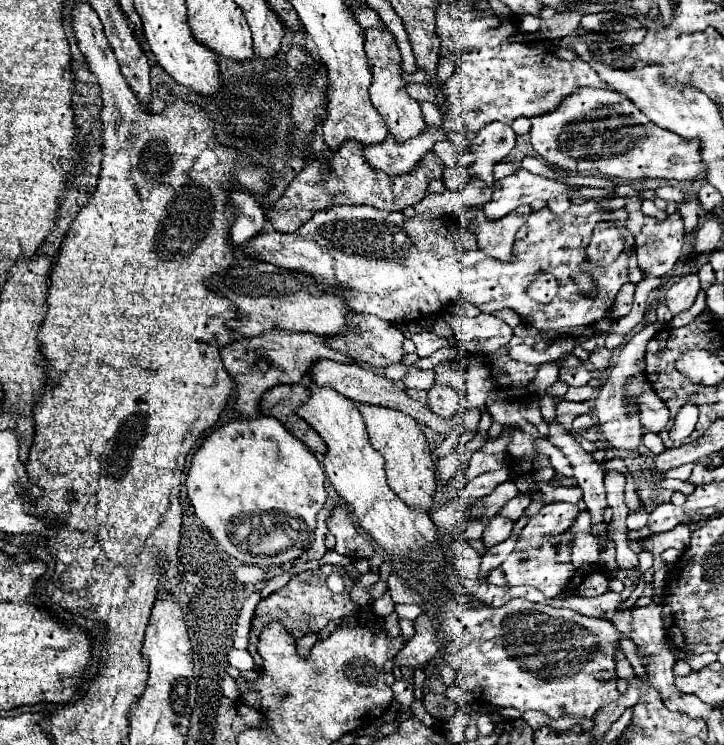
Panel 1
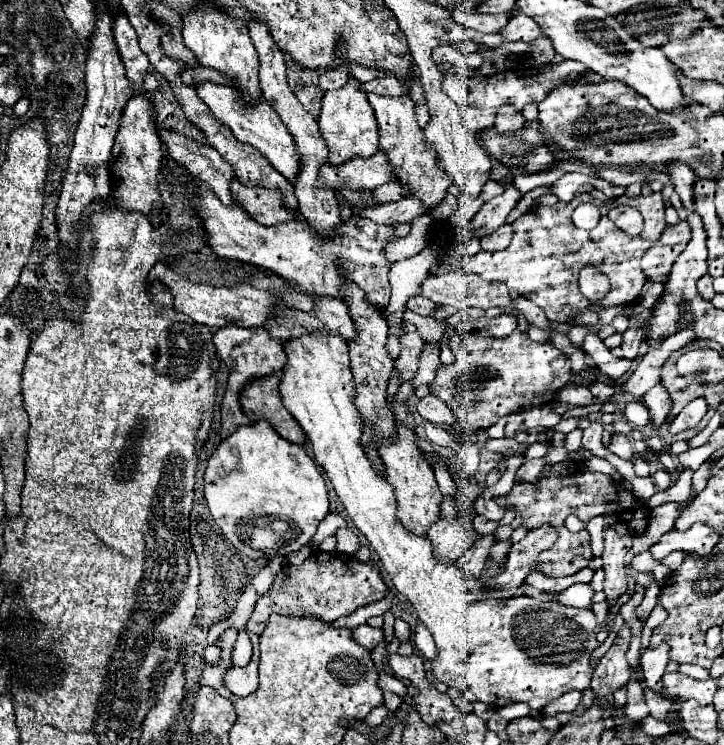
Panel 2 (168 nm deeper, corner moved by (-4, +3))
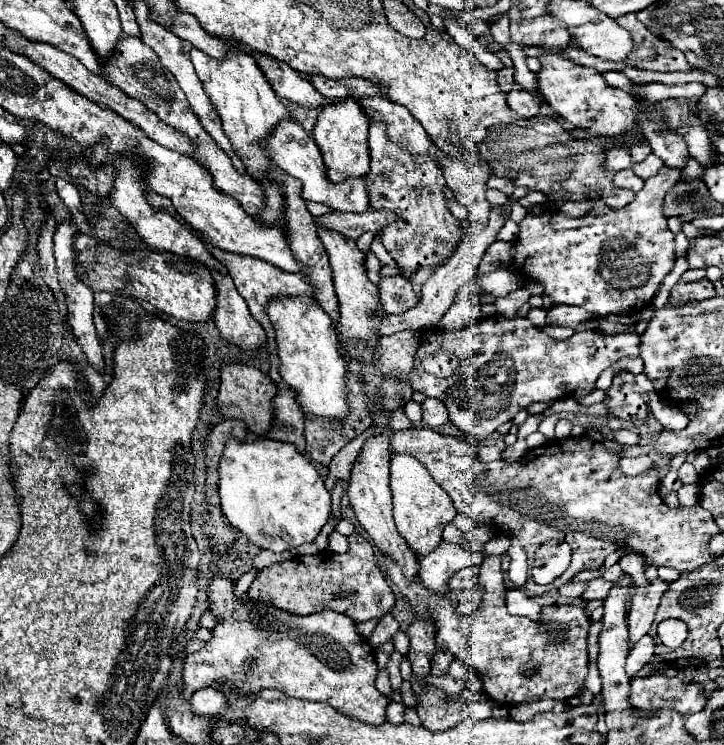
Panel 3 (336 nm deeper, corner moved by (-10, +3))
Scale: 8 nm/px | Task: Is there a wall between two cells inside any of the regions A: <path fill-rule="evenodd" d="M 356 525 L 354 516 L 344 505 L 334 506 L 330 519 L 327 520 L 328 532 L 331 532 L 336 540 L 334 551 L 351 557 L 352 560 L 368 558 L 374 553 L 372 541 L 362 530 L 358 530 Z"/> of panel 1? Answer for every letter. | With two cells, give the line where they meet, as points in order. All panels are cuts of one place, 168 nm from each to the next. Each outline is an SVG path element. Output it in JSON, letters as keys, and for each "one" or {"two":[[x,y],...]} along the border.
{"A":"one"}

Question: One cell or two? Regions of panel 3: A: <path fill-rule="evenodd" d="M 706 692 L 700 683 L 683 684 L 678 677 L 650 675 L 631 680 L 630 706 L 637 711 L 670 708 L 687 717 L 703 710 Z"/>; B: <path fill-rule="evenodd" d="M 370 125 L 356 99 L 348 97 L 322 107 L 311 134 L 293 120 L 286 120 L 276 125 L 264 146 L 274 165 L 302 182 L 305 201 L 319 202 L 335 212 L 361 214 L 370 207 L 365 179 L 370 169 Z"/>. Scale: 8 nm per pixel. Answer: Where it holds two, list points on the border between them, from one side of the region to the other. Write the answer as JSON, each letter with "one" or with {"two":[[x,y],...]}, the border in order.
{"A":"one","B":{"two":[[311,134],[321,153],[323,170],[328,179],[336,183],[350,178],[364,178]]}}

